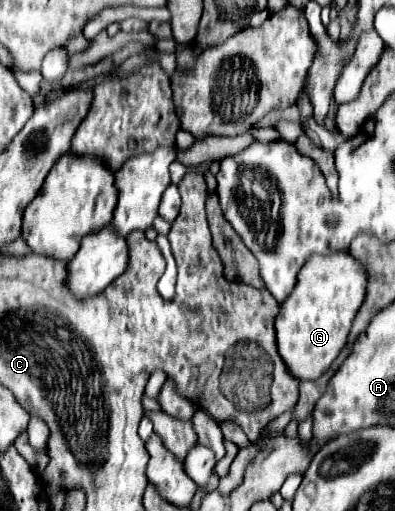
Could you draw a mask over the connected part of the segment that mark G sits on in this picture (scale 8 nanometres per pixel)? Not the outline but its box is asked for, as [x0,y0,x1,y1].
[276,251,366,381]

